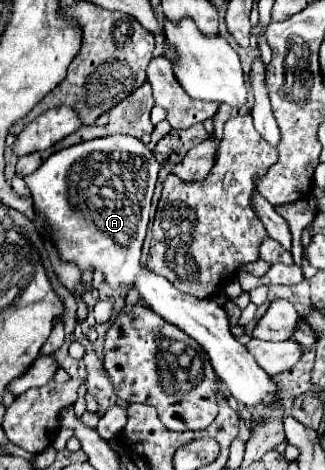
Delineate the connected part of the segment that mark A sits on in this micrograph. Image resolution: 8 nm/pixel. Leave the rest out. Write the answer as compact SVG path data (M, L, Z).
M109 135L109 137L91 139L91 141L53 153L35 173L25 177L25 183L31 189L35 209L45 219L45 225L49 227L49 233L51 233L53 247L57 249L57 255L63 263L77 265L81 273L101 271L105 275L107 285L113 289L127 287L127 289L139 291L139 297L141 301L147 303L147 307L151 307L157 315L161 315L171 325L185 331L191 339L195 339L207 351L217 377L239 403L247 407L259 407L259 405L275 407L279 403L279 385L273 381L271 375L267 375L253 361L253 355L247 351L247 347L241 345L233 337L225 309L219 303L213 303L213 299L199 301L179 291L165 277L153 273L147 265L141 263L141 245L143 245L147 223L149 223L149 207L151 207L151 197L153 197L159 167L161 163L157 163L153 151L139 139L131 135Z

